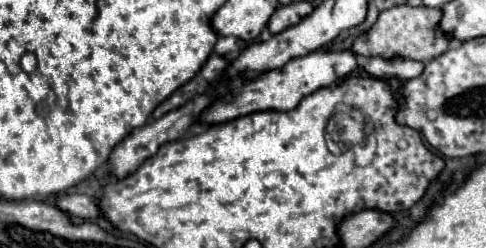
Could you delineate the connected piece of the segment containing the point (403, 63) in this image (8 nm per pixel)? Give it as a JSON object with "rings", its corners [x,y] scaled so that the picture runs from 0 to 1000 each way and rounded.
{"rings":[[[819,230],[815,246],[823,254],[823,294],[811,302],[811,310],[823,310],[823,319],[852,319],[856,302],[864,302],[864,286],[872,286],[872,254],[864,254],[864,246],[827,238],[827,230]]]}

